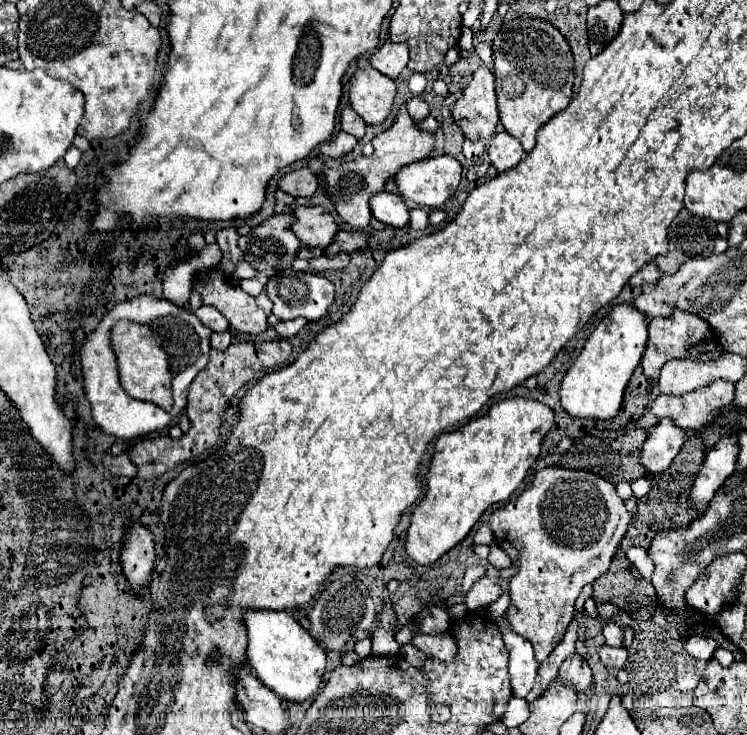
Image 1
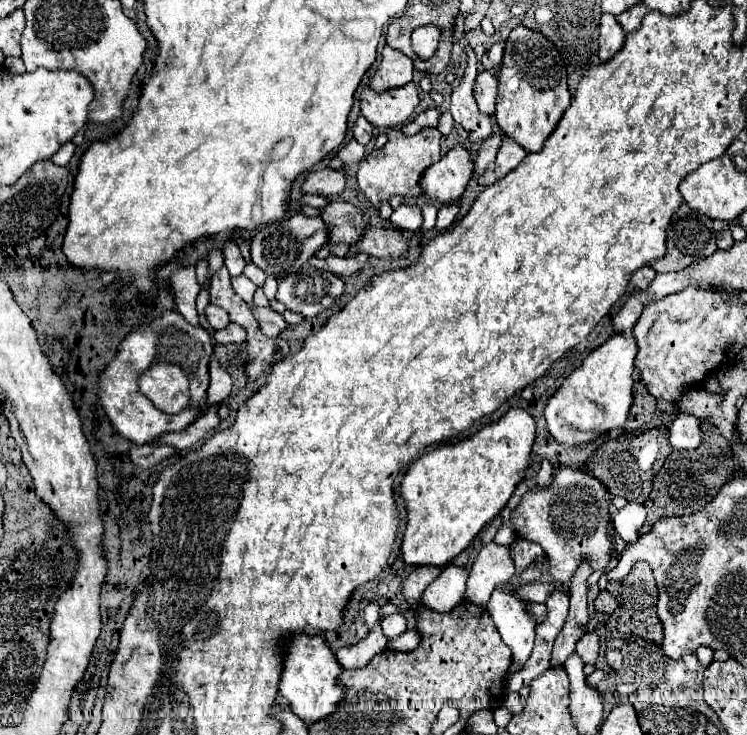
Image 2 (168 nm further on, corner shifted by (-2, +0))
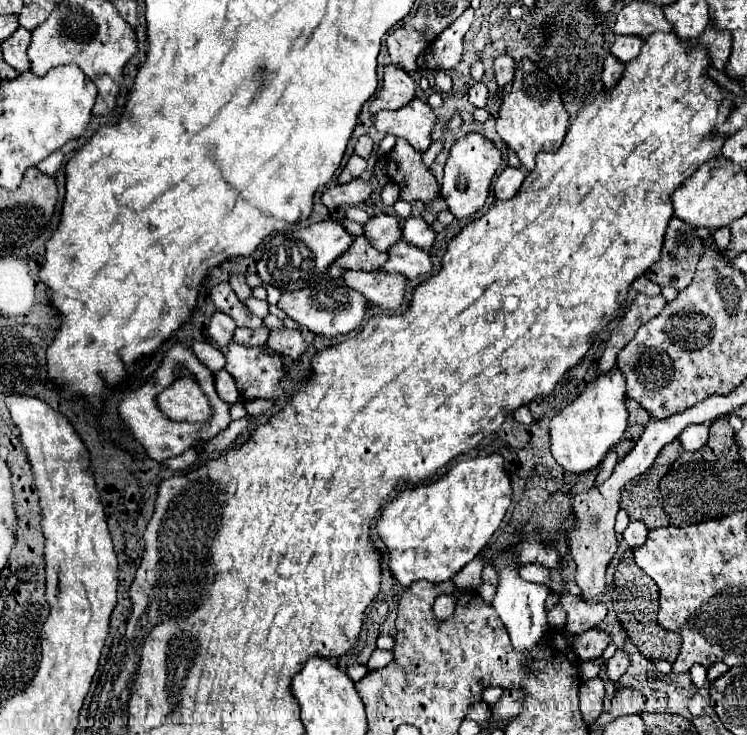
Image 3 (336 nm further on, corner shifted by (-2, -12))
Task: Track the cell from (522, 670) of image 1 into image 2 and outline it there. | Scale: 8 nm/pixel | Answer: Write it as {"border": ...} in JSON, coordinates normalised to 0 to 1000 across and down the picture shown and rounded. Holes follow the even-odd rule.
{"border":[[[664,800],[651,830],[656,833],[675,876],[685,882],[685,898],[701,906],[712,887],[720,852],[715,838],[707,833],[707,816],[691,811],[685,803]]]}

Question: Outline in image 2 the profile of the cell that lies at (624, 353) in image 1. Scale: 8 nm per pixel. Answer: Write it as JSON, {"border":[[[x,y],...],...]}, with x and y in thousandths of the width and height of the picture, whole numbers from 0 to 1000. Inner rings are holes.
{"border":[[[819,454],[806,471],[787,482],[782,495],[768,509],[755,517],[728,558],[734,588],[747,604],[776,610],[838,574],[846,552],[846,506],[851,476],[854,471],[849,460]]]}

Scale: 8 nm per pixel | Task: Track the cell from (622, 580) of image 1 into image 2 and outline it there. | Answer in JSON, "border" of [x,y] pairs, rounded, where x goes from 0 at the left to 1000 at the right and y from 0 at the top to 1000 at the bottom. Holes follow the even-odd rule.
{"border":[[[851,765],[841,781],[841,786],[830,792],[817,792],[811,803],[827,816],[827,841],[825,841],[825,857],[835,860],[841,865],[857,865],[865,871],[873,871],[878,876],[886,876],[886,846],[878,838],[878,814],[881,800],[878,789],[873,784],[873,776],[865,765]]]}

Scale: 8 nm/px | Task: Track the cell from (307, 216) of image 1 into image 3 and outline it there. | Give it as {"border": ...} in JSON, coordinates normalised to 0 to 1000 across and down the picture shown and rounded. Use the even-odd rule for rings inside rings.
{"border":[[[522,291],[498,294],[490,305],[485,305],[485,313],[493,329],[509,343],[519,343],[519,337],[538,324],[538,316],[533,310],[533,297]]]}

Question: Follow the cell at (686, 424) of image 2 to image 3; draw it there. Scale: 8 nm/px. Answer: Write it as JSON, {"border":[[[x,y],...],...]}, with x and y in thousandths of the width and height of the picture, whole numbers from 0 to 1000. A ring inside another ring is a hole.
{"border":[[[929,577],[910,590],[910,601],[918,615],[937,612],[945,604],[945,599],[948,599],[948,580],[945,577]]]}

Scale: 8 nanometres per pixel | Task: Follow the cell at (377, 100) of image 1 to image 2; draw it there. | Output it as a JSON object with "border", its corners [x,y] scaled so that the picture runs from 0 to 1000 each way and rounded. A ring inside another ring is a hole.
{"border":[[[554,112],[538,120],[517,122],[511,128],[501,125],[498,120],[487,120],[482,128],[485,158],[503,174],[525,174],[544,169],[552,161],[560,139],[562,131]]]}

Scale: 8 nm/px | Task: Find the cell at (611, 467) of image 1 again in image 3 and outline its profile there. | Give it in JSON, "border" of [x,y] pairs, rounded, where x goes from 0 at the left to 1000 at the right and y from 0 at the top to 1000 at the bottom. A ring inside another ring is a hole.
{"border":[[[902,599],[892,604],[876,631],[857,648],[857,653],[846,653],[838,664],[833,664],[830,691],[835,691],[843,707],[859,707],[867,721],[894,716],[897,707],[886,691],[886,672],[884,672],[884,653],[892,648],[897,634],[910,623],[910,601]]]}

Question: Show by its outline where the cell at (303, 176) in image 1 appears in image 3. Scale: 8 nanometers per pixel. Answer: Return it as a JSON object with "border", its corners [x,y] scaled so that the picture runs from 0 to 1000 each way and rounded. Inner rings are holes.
{"border":[[[474,242],[466,250],[450,250],[439,256],[428,267],[428,272],[439,286],[450,286],[458,280],[474,280],[474,278],[487,275],[498,264],[498,259],[501,259],[501,250],[487,248],[485,242]]]}

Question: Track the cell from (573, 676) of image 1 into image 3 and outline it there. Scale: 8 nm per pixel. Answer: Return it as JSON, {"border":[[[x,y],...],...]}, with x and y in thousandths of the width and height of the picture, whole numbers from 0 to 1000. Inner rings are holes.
{"border":[[[793,854],[779,860],[774,868],[768,868],[768,887],[776,895],[776,901],[793,901],[806,893],[814,876],[817,876],[817,865],[809,857]]]}

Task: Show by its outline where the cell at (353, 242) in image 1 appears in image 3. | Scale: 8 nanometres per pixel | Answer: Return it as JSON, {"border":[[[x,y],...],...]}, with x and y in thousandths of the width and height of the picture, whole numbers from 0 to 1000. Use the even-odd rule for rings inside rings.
{"border":[[[535,327],[519,340],[519,354],[514,362],[509,362],[509,367],[511,370],[533,370],[544,381],[554,384],[578,370],[576,343]]]}

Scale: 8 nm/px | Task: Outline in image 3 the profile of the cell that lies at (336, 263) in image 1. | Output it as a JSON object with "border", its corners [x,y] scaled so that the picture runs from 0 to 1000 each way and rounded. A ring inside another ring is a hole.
{"border":[[[463,367],[456,377],[463,388],[474,395],[482,395],[495,411],[511,419],[533,419],[541,408],[541,386],[544,378],[527,373],[517,373],[509,367],[475,369]]]}

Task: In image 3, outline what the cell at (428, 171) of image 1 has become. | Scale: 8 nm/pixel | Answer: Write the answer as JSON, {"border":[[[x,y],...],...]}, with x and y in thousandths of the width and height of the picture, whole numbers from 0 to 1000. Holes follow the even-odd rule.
{"border":[[[637,180],[616,188],[602,201],[600,220],[597,220],[597,229],[594,229],[594,245],[592,245],[589,264],[592,264],[592,269],[597,272],[602,288],[610,297],[632,294],[648,280],[648,275],[656,264],[659,242],[661,242],[669,223],[672,223],[669,204],[656,190],[651,190],[645,182],[637,182]]]}

